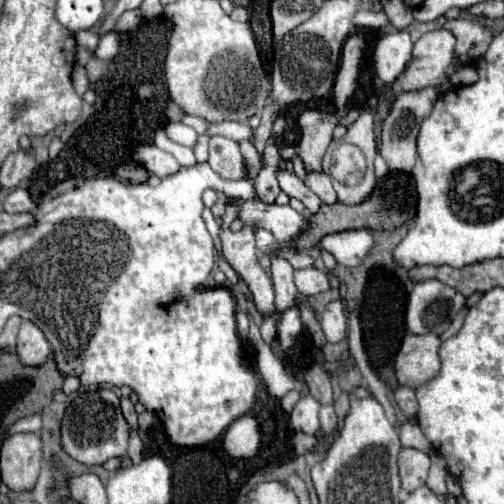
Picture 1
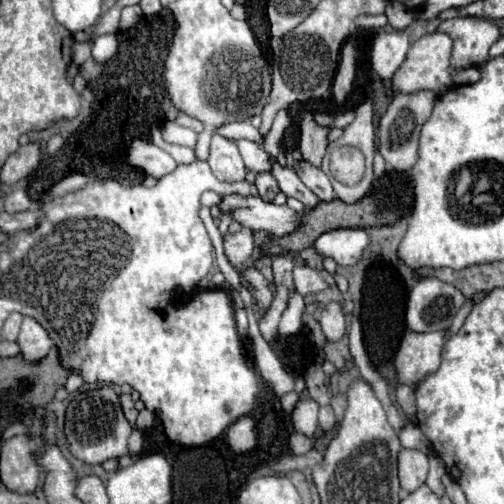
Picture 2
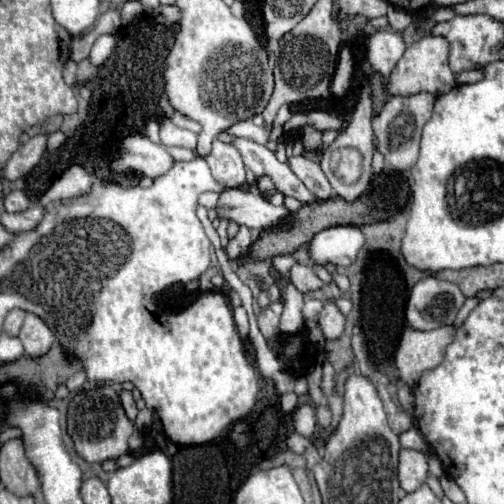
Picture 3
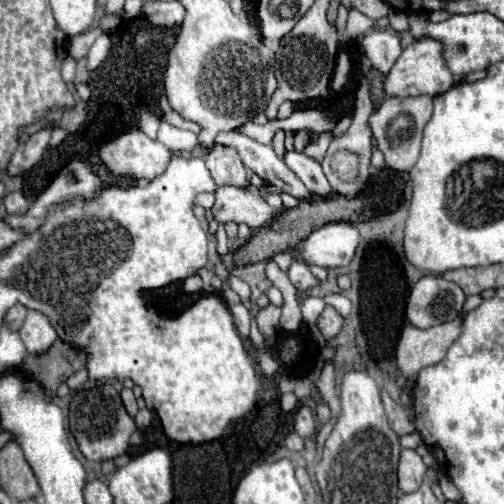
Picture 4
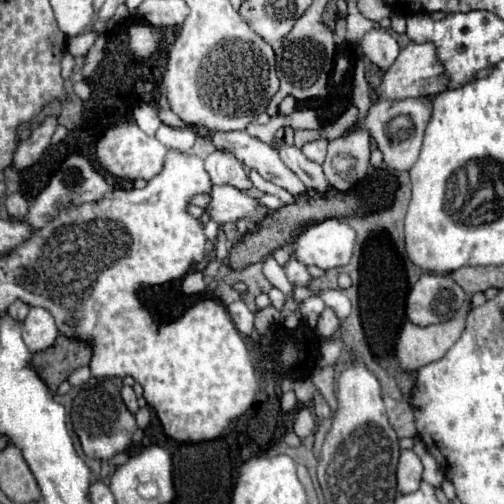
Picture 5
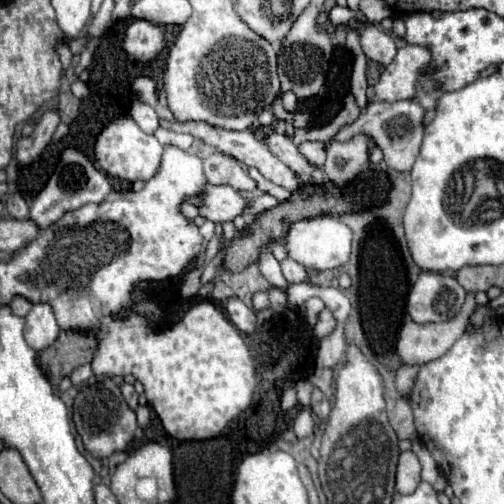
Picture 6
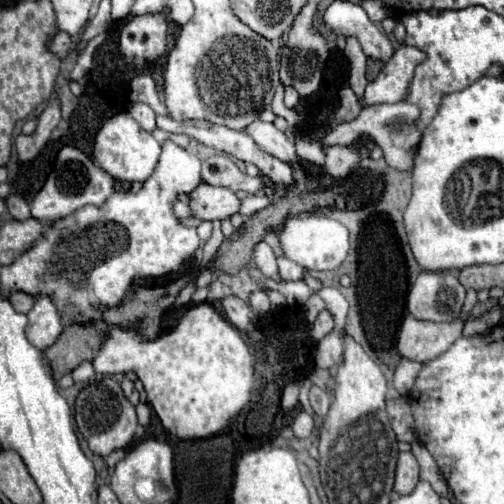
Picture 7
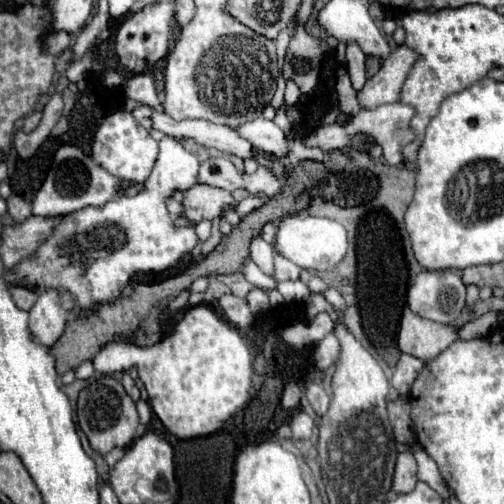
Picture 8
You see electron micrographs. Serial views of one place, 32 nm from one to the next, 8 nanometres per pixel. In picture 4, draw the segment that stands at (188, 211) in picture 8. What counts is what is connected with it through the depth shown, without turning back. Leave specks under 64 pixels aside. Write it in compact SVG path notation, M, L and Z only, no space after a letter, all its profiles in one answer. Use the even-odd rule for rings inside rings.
M220 186L216 188L216 202L212 206L214 220L222 222L246 222L250 228L260 228L276 216L276 208L268 206L260 196L250 194L248 190L234 188L234 186Z

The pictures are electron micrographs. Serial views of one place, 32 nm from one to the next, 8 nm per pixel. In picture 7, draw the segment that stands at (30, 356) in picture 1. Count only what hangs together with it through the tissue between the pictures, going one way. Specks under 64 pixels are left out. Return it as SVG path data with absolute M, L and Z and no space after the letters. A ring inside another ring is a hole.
M40 296L28 312L28 340L32 340L36 348L50 348L62 330L62 316L54 304L54 298Z

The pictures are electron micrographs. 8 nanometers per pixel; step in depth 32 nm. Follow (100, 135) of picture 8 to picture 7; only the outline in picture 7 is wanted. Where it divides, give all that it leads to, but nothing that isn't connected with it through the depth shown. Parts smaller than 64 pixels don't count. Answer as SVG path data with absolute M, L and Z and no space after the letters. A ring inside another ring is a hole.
M118 112L112 118L108 118L94 138L92 148L94 162L118 180L146 182L156 168L158 156L160 156L160 144L152 138L150 132L140 128L140 124L128 112Z

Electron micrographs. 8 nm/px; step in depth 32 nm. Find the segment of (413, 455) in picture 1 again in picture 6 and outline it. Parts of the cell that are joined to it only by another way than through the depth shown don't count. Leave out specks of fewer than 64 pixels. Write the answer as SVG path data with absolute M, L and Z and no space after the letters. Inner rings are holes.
M402 452L396 470L396 492L412 494L420 482L420 462L414 452Z

